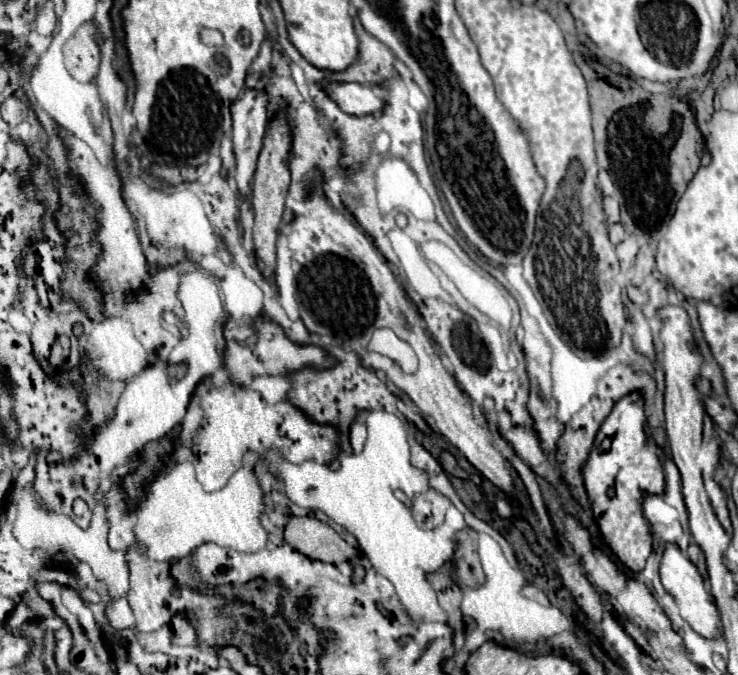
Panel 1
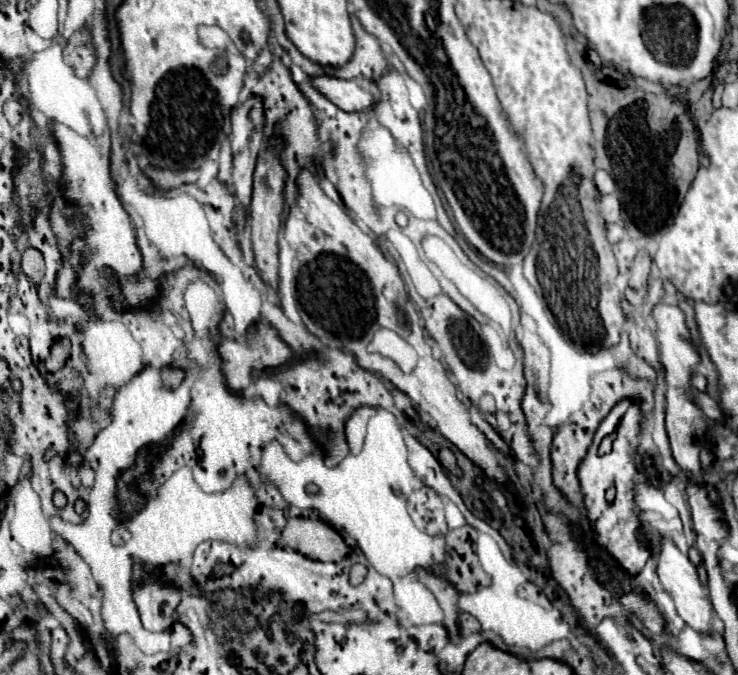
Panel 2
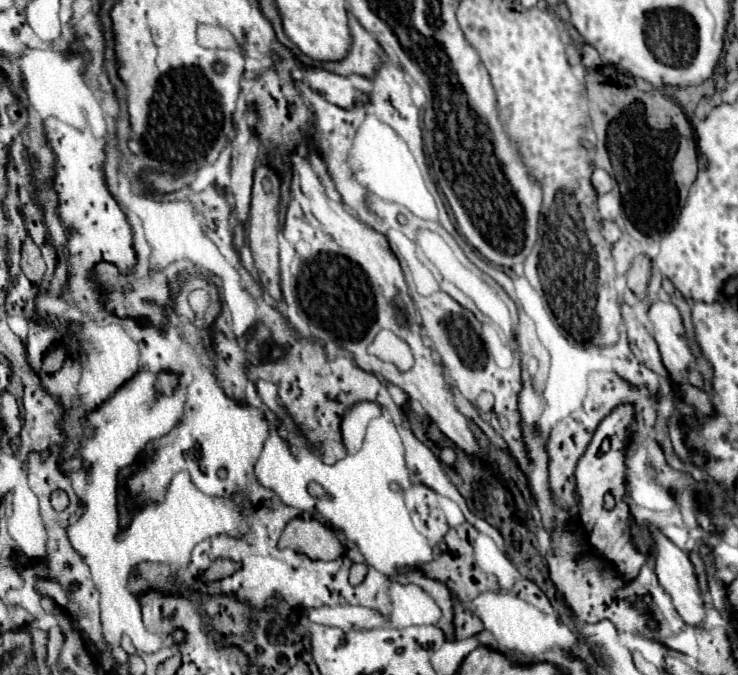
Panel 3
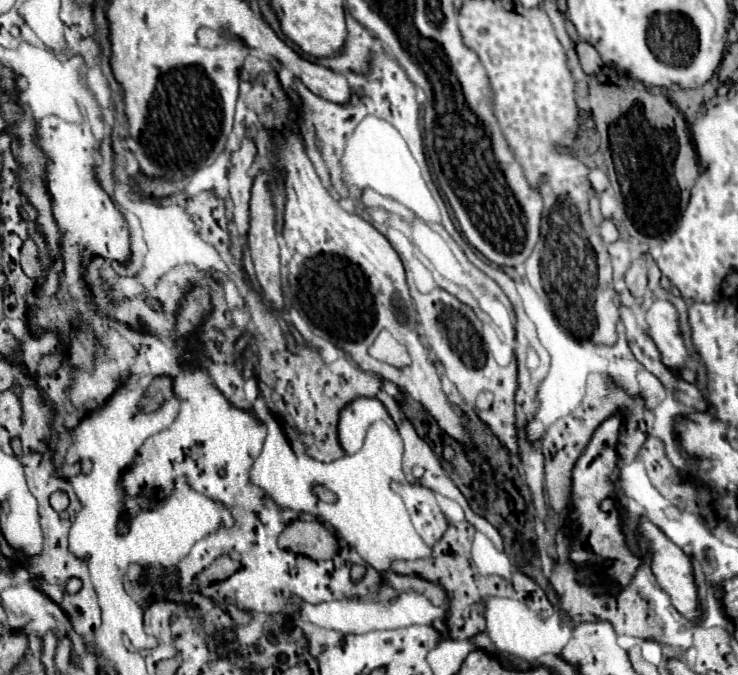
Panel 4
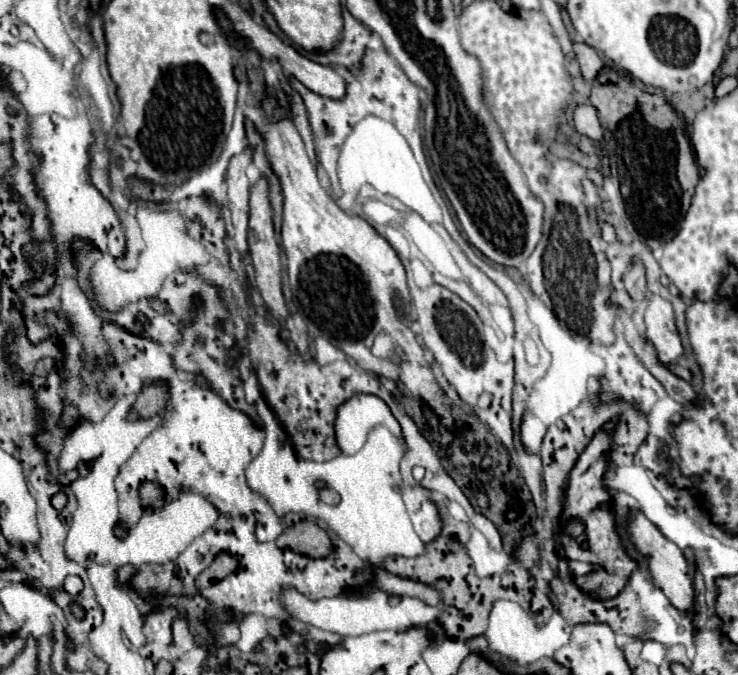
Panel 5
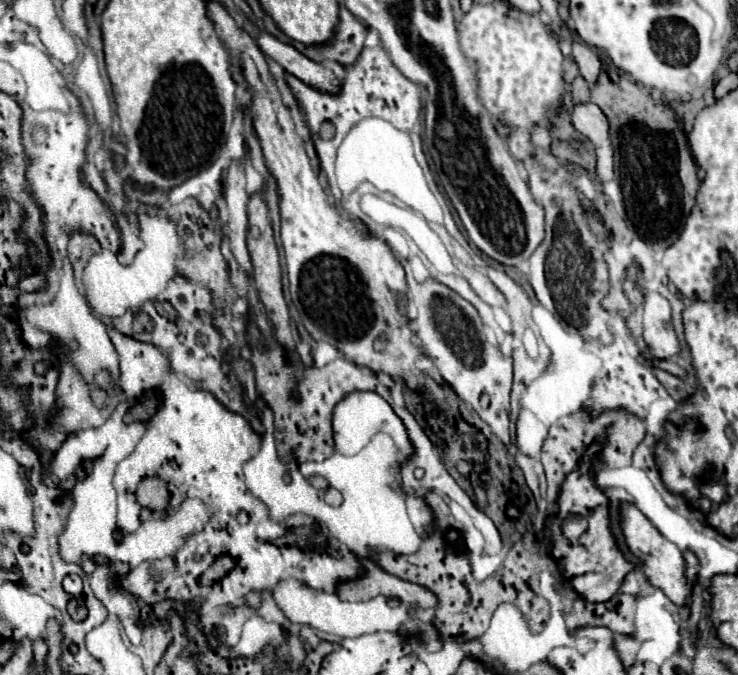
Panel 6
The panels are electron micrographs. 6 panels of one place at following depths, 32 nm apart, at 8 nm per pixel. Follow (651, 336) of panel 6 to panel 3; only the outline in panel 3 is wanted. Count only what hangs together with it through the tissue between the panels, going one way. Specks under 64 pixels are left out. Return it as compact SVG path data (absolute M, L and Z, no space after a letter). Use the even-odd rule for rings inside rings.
M658 300L650 306L648 318L652 322L652 336L662 354L662 362L670 372L670 380L674 384L686 382L686 370L688 364L694 362L694 356L686 344L678 308L672 302Z

